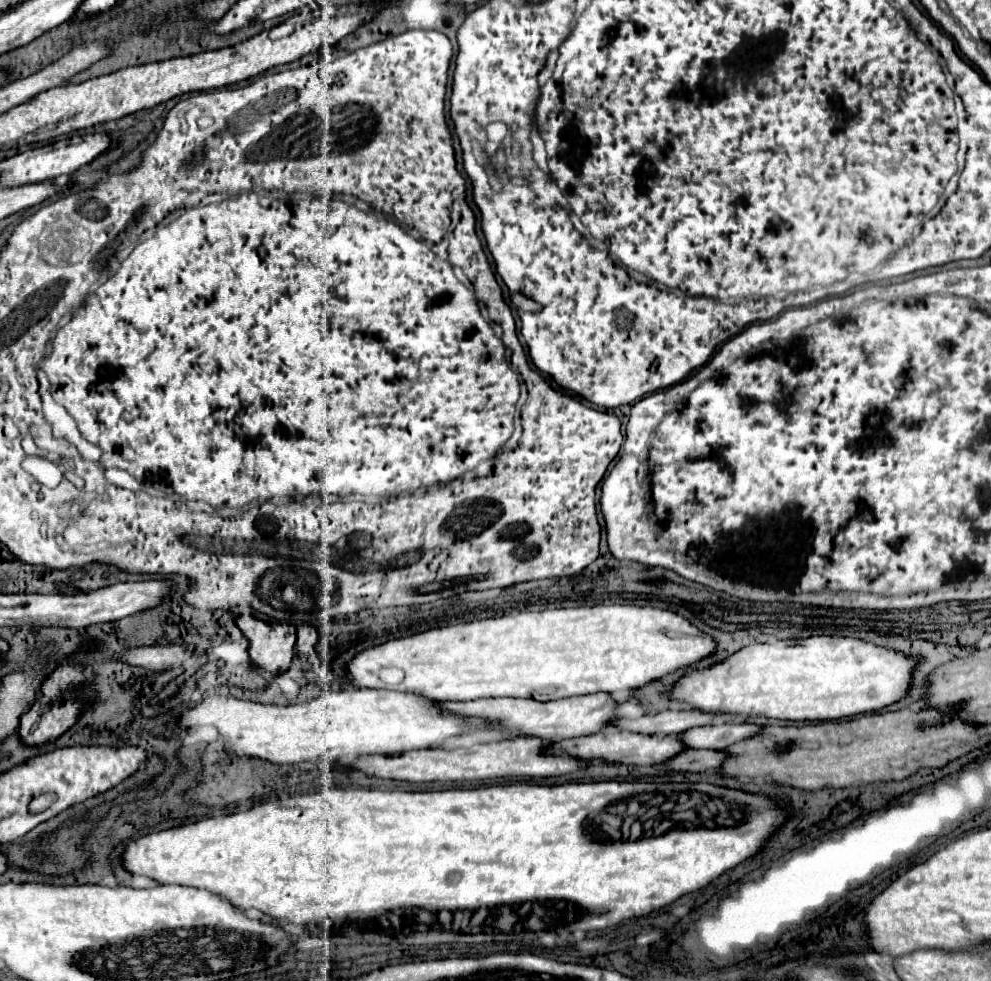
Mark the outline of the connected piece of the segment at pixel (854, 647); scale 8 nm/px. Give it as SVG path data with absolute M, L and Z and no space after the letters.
M811 636L803 640L779 640L747 646L721 662L697 670L687 670L667 692L667 696L669 700L689 704L691 708L707 714L743 714L795 722L825 722L873 712L901 700L907 692L911 670L915 664L917 660L911 656L881 646L873 646L865 640L855 638Z

